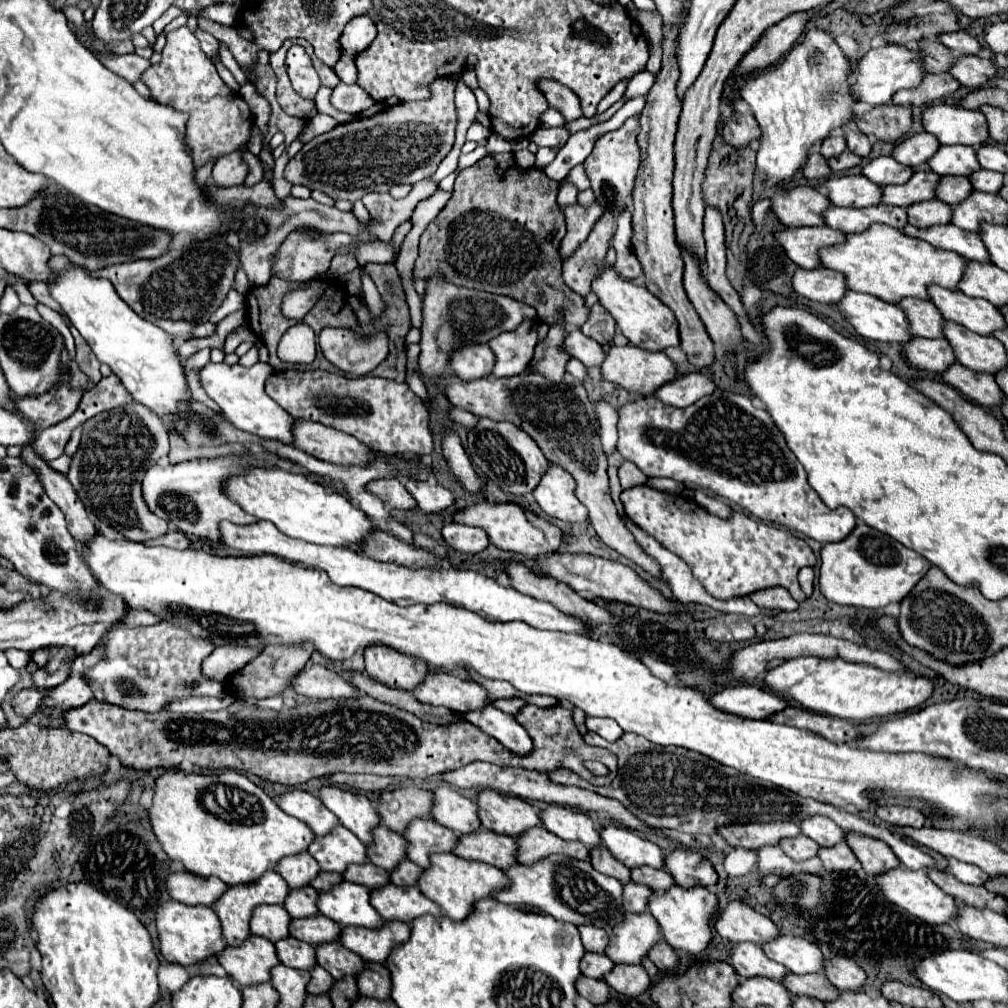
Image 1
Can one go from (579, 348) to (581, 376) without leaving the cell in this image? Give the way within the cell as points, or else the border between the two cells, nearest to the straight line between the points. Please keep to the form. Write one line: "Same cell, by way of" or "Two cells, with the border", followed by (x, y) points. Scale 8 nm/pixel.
Two cells, with the border (571, 357), (580, 360), (580, 362), (582, 362), (584, 366), (587, 366), (588, 369)

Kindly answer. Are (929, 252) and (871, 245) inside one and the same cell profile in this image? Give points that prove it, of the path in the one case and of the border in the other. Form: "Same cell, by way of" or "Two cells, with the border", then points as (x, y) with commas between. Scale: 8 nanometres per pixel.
Same cell, by way of (875, 247)

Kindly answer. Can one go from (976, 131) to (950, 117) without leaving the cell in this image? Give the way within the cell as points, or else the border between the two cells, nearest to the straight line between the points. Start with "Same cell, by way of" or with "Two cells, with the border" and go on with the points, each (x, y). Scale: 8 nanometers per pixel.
Same cell, by way of (960, 123)

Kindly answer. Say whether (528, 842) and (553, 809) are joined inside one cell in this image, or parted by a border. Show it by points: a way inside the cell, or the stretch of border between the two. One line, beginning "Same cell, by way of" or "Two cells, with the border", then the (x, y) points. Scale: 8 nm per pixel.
Two cells, with the border (542, 825), (544, 825), (546, 830), (564, 840), (582, 842), (582, 844), (589, 848)

